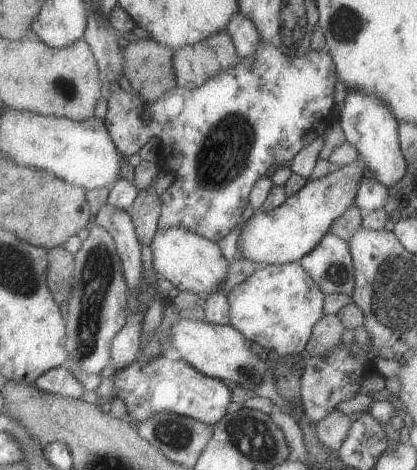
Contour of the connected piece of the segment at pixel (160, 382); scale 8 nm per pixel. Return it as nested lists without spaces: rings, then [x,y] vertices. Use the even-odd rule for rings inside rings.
[[[162,354],[152,360],[136,360],[116,371],[111,380],[114,382],[112,400],[118,398],[125,403],[129,419],[135,427],[139,420],[162,411],[215,426],[226,418],[228,404],[232,402],[232,390],[228,390],[223,380],[202,374],[190,363],[172,355]]]

